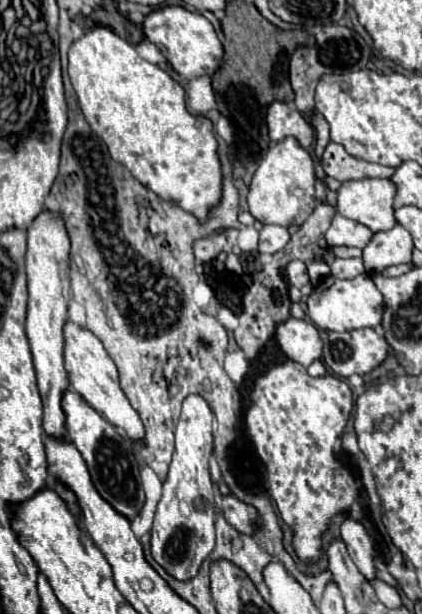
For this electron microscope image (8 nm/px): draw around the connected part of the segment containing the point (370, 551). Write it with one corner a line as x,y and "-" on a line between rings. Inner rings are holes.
346,518
342,522
342,540
348,546
348,554
358,566
358,570
366,576
368,582
376,580
376,566
374,566
374,544
368,538
364,526
352,518

